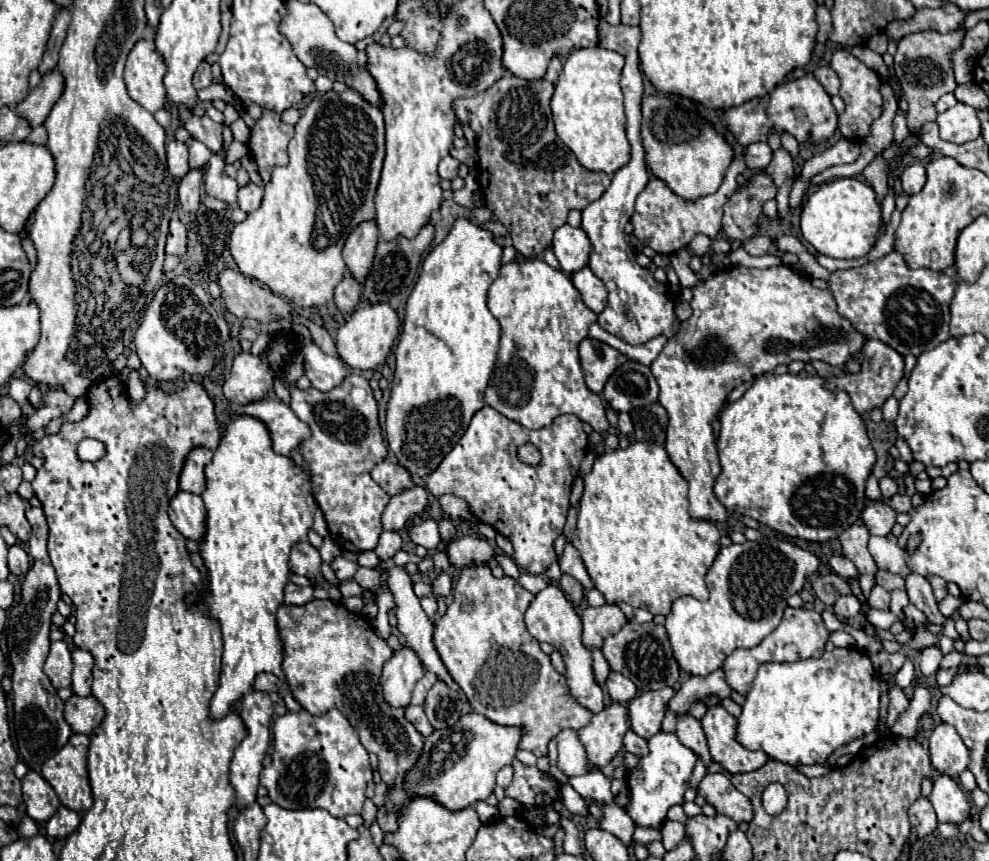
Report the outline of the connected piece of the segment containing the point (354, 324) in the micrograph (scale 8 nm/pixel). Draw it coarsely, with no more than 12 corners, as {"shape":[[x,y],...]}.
{"shape":[[388,303],[356,309],[336,333],[354,369],[384,365],[400,333]]}

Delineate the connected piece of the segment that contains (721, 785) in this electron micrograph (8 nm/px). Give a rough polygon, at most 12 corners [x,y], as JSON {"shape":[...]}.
{"shape":[[706,773],[698,795],[736,823],[752,821],[752,803],[724,773]]}

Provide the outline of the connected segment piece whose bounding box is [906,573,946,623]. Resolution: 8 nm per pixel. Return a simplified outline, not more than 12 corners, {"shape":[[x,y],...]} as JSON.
{"shape":[[910,573],[910,603],[930,623],[946,623],[926,577]]}

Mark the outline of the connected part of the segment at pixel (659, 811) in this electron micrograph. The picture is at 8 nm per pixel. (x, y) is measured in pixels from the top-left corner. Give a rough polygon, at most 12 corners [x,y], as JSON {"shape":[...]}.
{"shape":[[658,731],[628,771],[626,813],[660,827],[684,803],[698,761],[676,733]]}

